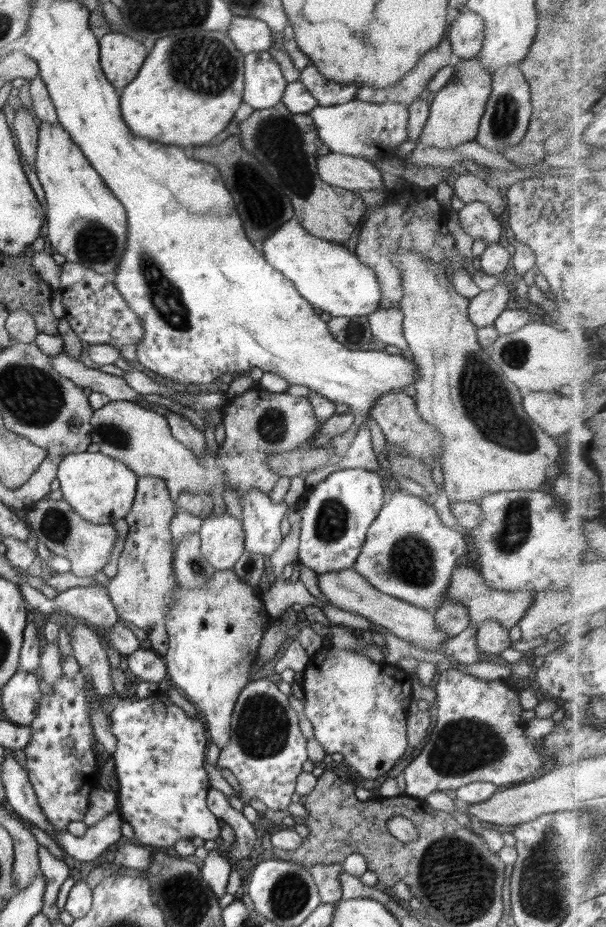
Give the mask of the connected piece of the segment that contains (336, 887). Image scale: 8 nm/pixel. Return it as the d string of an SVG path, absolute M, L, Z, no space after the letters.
M340 863L315 864L308 867L311 871L311 877L316 883L321 904L339 902L342 897L339 876L342 874L343 865Z

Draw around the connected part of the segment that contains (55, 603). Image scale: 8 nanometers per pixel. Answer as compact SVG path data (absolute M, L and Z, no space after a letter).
M104 585L77 586L63 590L56 598L48 599L47 605L48 609L52 610L52 616L60 611L76 620L86 620L96 626L100 631L100 638L103 638L108 646L106 656L111 668L120 668L122 655L110 645L110 639L108 639L110 628L114 628L120 619Z

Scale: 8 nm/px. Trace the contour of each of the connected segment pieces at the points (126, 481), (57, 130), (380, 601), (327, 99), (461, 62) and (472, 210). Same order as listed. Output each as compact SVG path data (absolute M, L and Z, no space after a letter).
M98 452L66 455L57 468L63 499L83 518L94 524L113 525L130 512L138 477L123 463Z
M40 122L38 132L38 148L36 154L36 175L39 178L41 188L45 193L45 222L48 228L48 240L52 249L64 256L67 262L83 265L100 275L111 277L116 274L122 262L123 251L127 245L127 216L126 209L112 195L102 177L94 171L94 168L84 157L80 147L72 142L68 132L62 126L52 126L46 122Z
M353 568L343 571L318 573L318 586L324 596L333 606L342 608L350 613L360 614L368 621L387 628L392 635L406 641L425 652L441 652L442 646L450 640L450 635L446 635L434 619L433 611L416 607L398 600L393 596L377 591L361 574Z
M312 64L301 70L299 80L308 92L318 101L318 105L330 106L344 104L355 99L357 84L338 84L328 80Z
M479 56L459 59L454 65L455 75L436 93L429 110L426 125L420 133L418 146L454 150L460 144L476 141L479 123L491 93L491 72L481 63Z
M475 201L465 204L464 208L458 211L458 220L464 232L474 239L485 240L487 244L500 240L500 221L483 203Z

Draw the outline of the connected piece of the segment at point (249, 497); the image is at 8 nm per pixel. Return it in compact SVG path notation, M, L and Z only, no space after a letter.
M251 488L239 500L242 506L242 526L245 534L245 550L262 554L267 561L282 544L284 538L281 522L289 504L274 502L269 495Z

